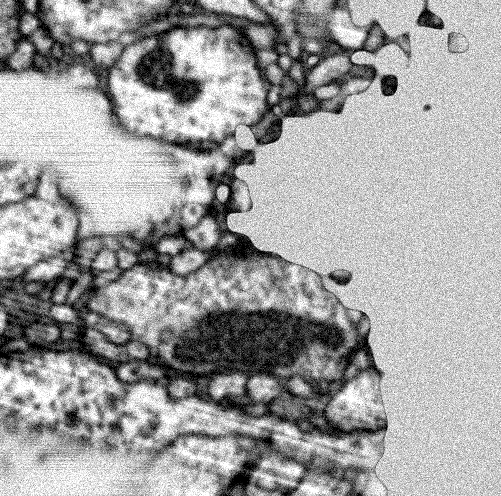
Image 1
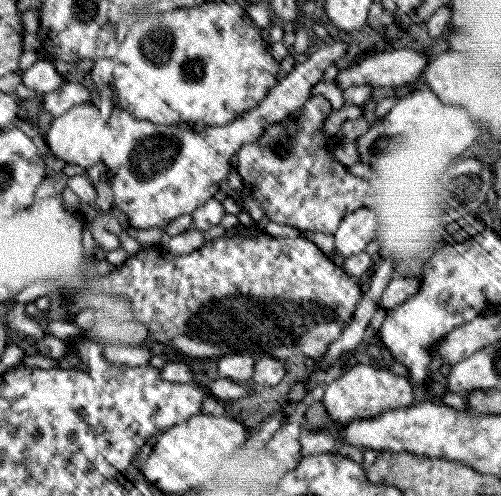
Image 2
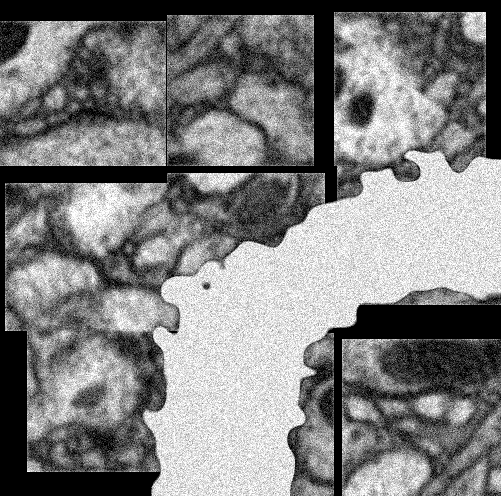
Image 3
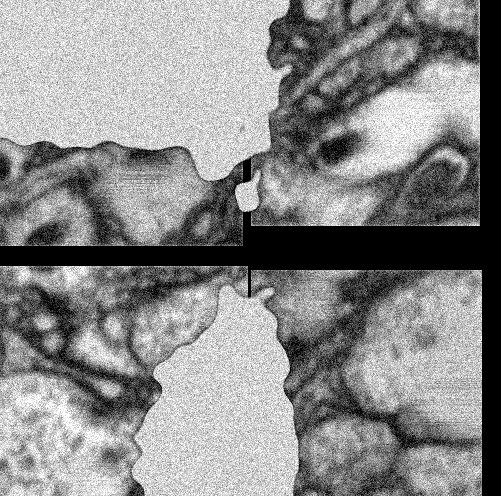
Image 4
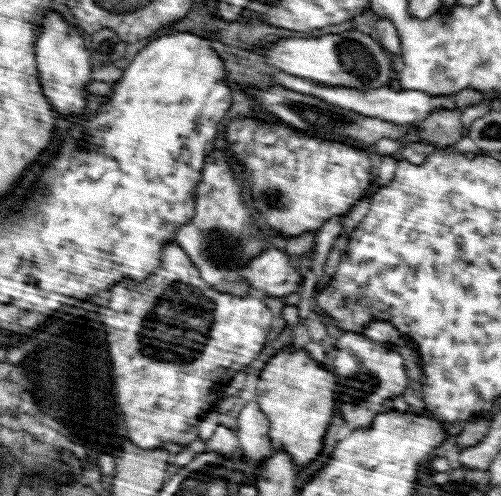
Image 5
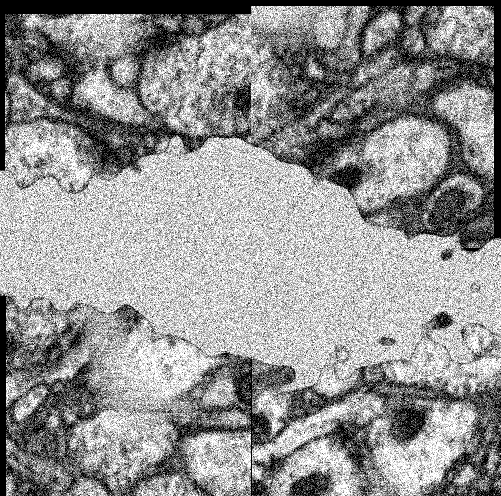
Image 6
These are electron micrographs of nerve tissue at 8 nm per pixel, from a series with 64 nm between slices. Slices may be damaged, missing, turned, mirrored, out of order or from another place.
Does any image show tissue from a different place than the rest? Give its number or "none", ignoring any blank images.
5

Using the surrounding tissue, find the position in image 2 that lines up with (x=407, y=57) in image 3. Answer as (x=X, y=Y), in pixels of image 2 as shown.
(x=272, y=42)

